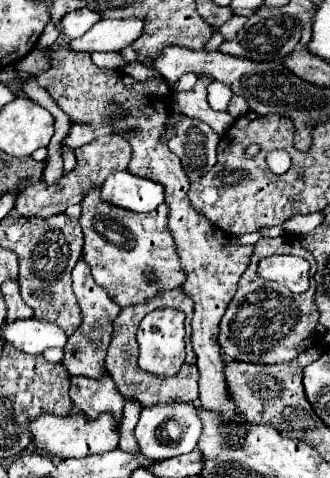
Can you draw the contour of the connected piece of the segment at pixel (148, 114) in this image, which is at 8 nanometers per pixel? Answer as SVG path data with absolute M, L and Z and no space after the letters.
M48 49L50 67L38 73L38 85L48 89L54 101L62 107L62 111L70 117L72 123L88 125L92 129L100 129L108 125L106 105L124 103L130 111L122 125L116 125L116 133L126 137L132 147L132 157L128 171L162 183L165 189L164 202L170 207L168 227L176 241L178 257L182 261L182 269L186 269L186 281L180 285L184 293L194 297L194 317L192 317L192 347L198 357L200 371L200 403L204 409L214 413L222 413L228 421L242 421L238 411L234 411L234 403L228 397L224 375L222 375L222 351L216 341L218 323L224 315L226 305L234 297L238 289L238 279L246 271L252 255L252 245L238 245L234 235L224 233L220 227L214 227L202 213L194 211L188 199L188 177L178 161L178 157L168 149L162 141L166 131L166 121L172 113L172 89L162 81L162 77L150 77L146 81L136 81L120 69L104 69L92 63L90 53L74 53L70 49Z

